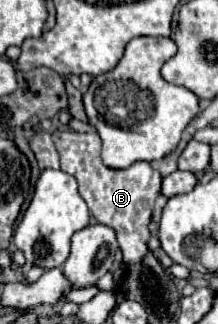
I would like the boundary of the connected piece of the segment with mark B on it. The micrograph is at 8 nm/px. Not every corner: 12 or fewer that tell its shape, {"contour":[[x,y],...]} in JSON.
{"contour":[[55,130],[61,170],[123,262],[149,250],[161,174],[149,162],[109,170],[97,132]]}

